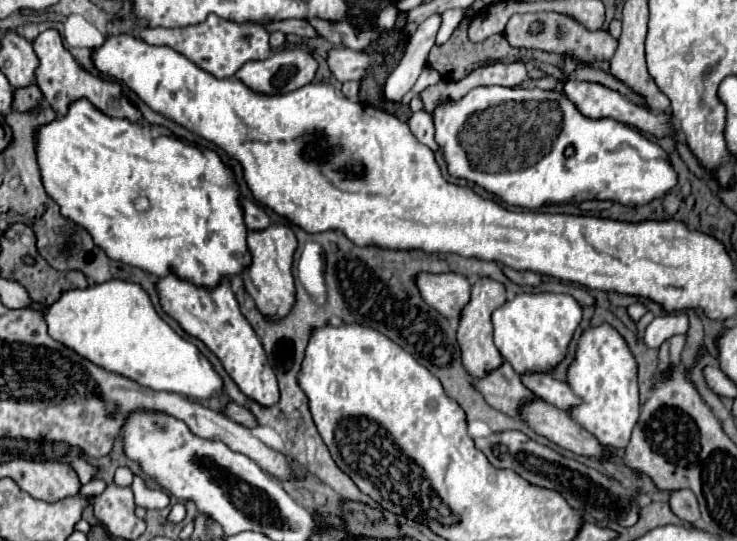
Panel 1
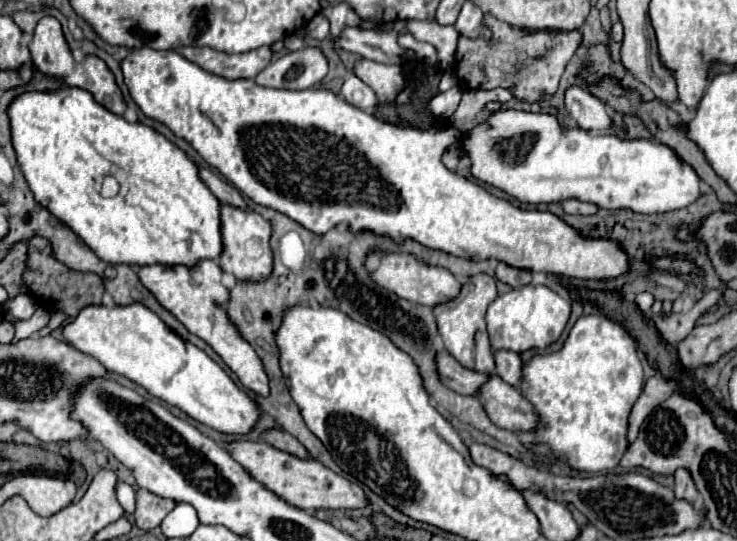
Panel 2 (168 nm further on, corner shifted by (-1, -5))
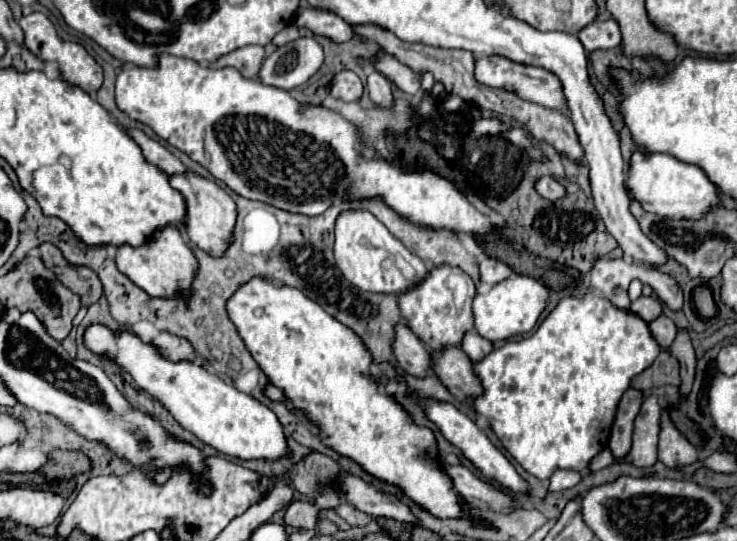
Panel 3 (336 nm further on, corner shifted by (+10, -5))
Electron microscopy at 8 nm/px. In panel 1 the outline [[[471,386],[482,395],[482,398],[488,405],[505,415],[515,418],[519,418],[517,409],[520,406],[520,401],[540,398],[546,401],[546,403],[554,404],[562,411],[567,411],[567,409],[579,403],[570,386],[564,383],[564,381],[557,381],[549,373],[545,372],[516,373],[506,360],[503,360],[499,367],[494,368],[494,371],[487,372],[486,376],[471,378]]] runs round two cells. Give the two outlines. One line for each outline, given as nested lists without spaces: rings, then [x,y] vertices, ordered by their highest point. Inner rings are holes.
[[[506,360],[494,368],[494,371],[487,372],[486,376],[471,378],[471,386],[482,395],[488,405],[515,418],[519,418],[517,409],[520,401],[537,398],[537,395],[531,394],[523,386],[519,373]]]
[[[523,372],[519,374],[519,379],[531,394],[537,395],[537,398],[543,399],[546,403],[554,404],[562,411],[567,411],[579,403],[570,386],[564,381],[552,378],[549,373]]]

